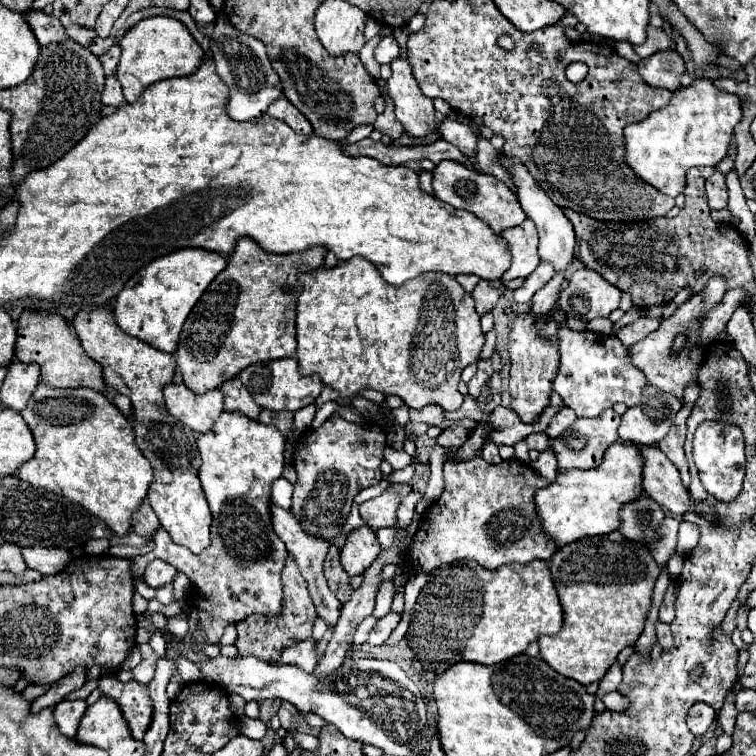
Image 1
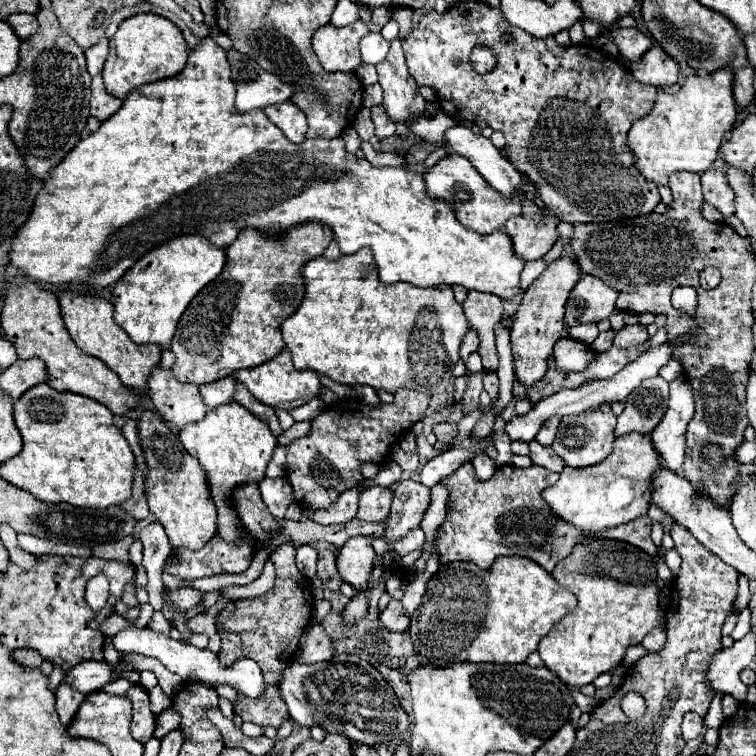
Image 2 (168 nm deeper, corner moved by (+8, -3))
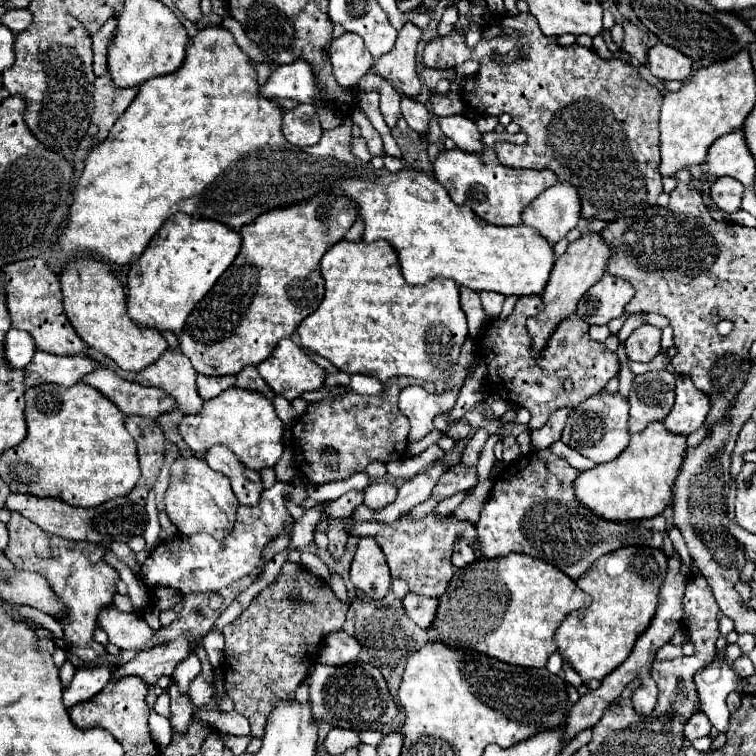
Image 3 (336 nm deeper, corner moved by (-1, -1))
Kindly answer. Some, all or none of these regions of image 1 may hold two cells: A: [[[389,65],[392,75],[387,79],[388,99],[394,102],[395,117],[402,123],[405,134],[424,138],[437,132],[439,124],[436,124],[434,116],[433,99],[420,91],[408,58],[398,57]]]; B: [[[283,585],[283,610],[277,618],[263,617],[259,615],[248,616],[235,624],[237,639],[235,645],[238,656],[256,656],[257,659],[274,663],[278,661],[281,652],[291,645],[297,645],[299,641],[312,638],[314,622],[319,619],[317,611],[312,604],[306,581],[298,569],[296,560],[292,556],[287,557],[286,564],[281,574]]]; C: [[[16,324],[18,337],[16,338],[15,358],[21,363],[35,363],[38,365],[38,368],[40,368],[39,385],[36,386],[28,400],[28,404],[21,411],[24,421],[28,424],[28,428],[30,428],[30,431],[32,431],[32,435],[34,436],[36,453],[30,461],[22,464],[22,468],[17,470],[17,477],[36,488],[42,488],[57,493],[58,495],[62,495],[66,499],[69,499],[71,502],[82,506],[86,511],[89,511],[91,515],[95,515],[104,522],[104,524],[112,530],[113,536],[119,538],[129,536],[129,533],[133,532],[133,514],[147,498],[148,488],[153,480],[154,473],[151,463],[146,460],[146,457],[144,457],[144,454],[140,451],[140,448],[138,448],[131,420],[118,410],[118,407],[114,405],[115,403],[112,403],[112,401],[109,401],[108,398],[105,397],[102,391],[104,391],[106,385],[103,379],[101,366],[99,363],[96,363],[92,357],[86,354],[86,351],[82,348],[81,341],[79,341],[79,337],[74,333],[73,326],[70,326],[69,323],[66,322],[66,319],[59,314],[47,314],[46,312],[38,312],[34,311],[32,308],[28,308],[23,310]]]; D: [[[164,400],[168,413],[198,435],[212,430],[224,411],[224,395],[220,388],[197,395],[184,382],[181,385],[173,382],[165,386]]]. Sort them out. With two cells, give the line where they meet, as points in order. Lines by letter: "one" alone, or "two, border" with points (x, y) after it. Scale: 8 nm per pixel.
A: one
B: one
C: two, border (39, 384), (43, 383), (62, 388), (84, 386), (101, 392)
D: one

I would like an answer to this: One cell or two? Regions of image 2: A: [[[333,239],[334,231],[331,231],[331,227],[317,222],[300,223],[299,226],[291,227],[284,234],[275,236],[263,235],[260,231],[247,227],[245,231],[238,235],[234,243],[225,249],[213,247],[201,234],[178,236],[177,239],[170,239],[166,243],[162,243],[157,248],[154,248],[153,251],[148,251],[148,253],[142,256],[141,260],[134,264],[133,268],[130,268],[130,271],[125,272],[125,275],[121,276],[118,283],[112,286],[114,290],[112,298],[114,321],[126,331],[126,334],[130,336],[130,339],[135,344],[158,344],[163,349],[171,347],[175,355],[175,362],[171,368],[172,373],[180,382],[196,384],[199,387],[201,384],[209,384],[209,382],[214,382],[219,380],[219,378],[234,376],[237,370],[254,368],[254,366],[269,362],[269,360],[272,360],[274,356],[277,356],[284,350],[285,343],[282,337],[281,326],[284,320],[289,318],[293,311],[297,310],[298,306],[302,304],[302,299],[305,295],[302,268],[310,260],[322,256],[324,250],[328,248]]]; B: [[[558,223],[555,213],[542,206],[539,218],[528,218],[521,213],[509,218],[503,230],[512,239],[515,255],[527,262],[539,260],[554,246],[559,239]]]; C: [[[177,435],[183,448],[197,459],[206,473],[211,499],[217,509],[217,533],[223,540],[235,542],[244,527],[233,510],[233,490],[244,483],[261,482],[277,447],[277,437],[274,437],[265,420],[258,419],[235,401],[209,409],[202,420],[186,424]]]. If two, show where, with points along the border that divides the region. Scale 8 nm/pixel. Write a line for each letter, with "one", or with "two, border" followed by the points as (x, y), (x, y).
A: two, border (225, 249), (222, 269), (189, 302), (182, 312), (171, 338), (171, 346)
B: one
C: one

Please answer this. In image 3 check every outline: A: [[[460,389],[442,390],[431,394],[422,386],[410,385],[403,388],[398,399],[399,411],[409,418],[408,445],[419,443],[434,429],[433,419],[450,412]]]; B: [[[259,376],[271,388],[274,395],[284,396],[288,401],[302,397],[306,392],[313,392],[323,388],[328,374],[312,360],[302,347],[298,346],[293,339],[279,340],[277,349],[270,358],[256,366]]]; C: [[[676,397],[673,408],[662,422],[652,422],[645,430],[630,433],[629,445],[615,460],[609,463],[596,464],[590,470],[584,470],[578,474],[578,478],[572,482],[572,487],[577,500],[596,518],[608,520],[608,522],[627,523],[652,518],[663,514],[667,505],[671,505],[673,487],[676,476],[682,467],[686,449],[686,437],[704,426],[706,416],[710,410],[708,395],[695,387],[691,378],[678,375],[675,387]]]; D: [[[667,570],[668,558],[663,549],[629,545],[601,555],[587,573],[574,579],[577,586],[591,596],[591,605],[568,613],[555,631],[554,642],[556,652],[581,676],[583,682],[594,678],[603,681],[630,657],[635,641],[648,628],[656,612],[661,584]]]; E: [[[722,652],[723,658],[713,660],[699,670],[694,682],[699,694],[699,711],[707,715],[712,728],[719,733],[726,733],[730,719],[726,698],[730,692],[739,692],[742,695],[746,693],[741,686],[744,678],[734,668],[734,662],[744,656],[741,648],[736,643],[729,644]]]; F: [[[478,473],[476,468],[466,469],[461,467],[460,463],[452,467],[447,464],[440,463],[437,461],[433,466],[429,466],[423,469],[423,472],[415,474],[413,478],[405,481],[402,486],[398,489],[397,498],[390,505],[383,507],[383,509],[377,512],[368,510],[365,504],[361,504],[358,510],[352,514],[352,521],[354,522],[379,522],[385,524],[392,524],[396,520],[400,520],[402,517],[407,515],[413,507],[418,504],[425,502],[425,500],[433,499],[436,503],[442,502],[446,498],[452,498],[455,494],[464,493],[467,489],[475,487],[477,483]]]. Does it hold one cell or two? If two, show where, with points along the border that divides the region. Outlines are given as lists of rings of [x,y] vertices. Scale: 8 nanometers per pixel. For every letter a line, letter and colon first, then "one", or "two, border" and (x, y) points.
A: one
B: one
C: two, border (662, 420), (664, 427), (670, 433), (685, 437)
D: one
E: one
F: two, border (450, 467), (430, 491), (430, 498)

